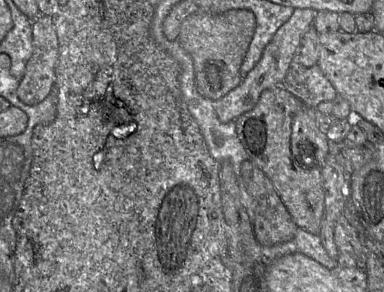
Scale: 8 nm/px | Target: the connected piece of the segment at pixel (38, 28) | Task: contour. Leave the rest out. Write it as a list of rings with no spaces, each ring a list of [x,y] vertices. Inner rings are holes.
[[[38,16],[31,21],[33,54],[17,88],[18,98],[29,106],[39,104],[54,90],[59,50],[52,16]]]

